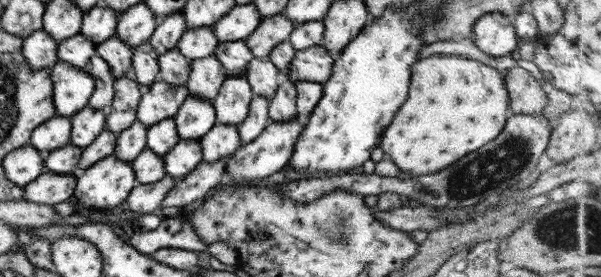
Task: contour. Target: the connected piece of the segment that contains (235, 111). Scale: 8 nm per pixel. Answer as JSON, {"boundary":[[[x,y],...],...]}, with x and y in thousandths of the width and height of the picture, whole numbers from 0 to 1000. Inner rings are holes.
{"boundary":[[[404,271],[376,278],[364,314],[364,332],[353,354],[359,444],[396,451],[411,419],[414,372],[421,347],[424,343],[418,332],[418,318]]]}

